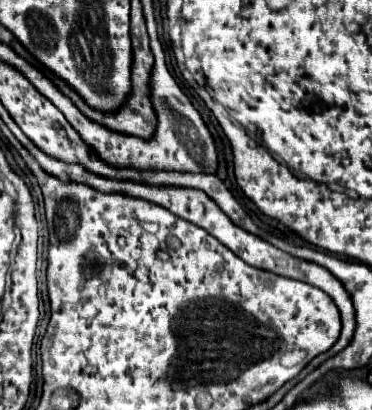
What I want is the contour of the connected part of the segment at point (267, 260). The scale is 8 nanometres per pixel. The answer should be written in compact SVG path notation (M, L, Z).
M22 134L16 136L16 138L18 138L18 142L32 154L32 158L42 166L42 170L44 170L46 174L54 176L54 178L60 178L60 182L64 182L64 180L82 182L84 186L90 186L92 190L98 190L102 193L121 193L130 196L130 198L142 198L142 200L146 200L146 202L154 202L156 206L162 206L162 208L170 210L174 216L186 218L188 222L194 222L196 226L202 226L202 230L206 230L208 234L212 234L214 238L218 238L218 242L222 242L226 248L230 248L230 250L232 250L238 258L242 258L246 264L250 264L250 266L254 266L254 268L262 268L262 270L268 270L268 272L274 272L274 274L278 274L278 276L288 276L288 278L294 278L294 280L300 280L300 282L306 282L306 284L310 284L310 286L316 286L316 288L324 290L324 292L334 300L334 304L336 304L338 310L340 310L342 332L340 332L338 342L336 342L330 350L326 350L326 352L322 352L318 358L314 358L314 360L302 370L300 376L306 376L308 372L312 372L314 368L318 368L324 360L328 360L330 356L338 354L344 346L348 346L348 342L350 342L350 338L352 338L352 334L354 334L354 326L356 326L356 324L354 324L354 306L352 306L350 296L348 296L348 292L344 290L344 286L342 286L328 270L324 270L322 266L316 266L316 264L312 264L312 262L302 262L300 258L294 258L294 256L290 256L290 254L286 254L286 252L282 252L282 250L270 246L268 242L256 238L254 234L250 234L250 232L246 232L246 230L234 226L234 224L230 222L230 218L228 218L226 214L222 214L222 210L218 210L218 206L216 206L204 192L200 192L200 190L184 190L184 188L152 188L152 186L146 186L146 184L134 184L134 182L130 181L103 178L86 172L86 170L84 170L82 166L78 166L78 164L66 164L66 162L56 162L54 158L48 158L44 152L40 152L40 150L38 150L28 138L24 138Z

